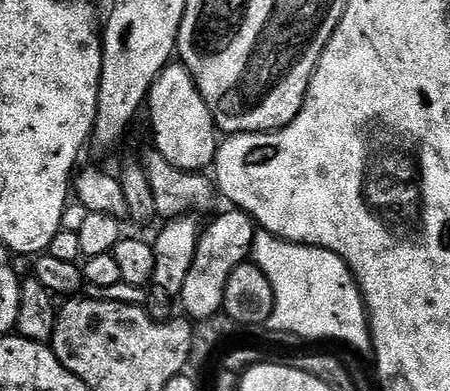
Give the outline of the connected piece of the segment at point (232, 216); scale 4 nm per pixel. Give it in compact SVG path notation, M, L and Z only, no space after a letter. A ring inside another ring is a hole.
M238 209L227 211L215 218L200 234L197 253L194 254L193 265L182 285L179 302L187 311L200 314L200 318L214 318L223 306L223 293L228 279L237 265L250 258L252 241L255 239L257 225L250 215Z

